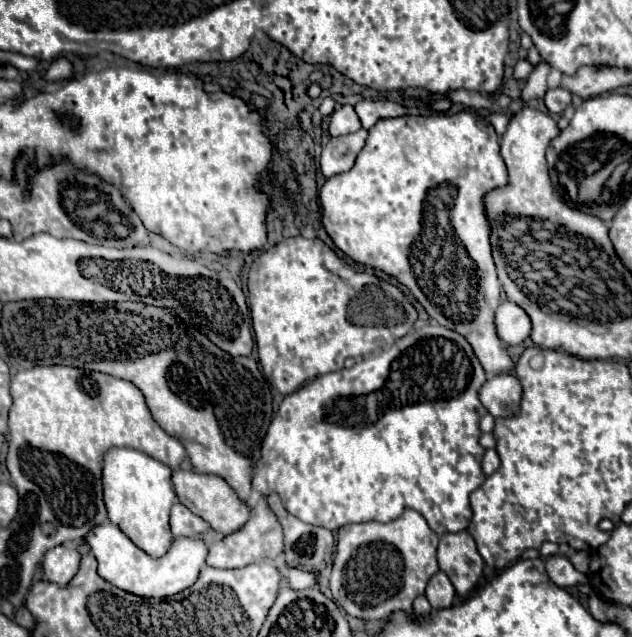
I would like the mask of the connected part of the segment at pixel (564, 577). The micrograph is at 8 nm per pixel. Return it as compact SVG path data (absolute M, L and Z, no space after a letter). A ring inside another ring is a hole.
M550 555L546 561L546 573L558 587L572 587L578 583L586 583L586 575L578 573L572 563L562 555Z

